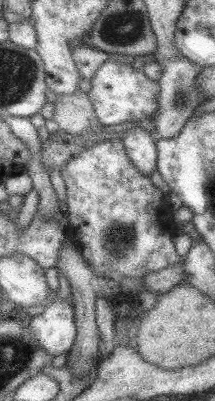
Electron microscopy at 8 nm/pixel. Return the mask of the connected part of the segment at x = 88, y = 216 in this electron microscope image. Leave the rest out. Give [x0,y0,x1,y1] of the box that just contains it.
[60,139,183,280]

